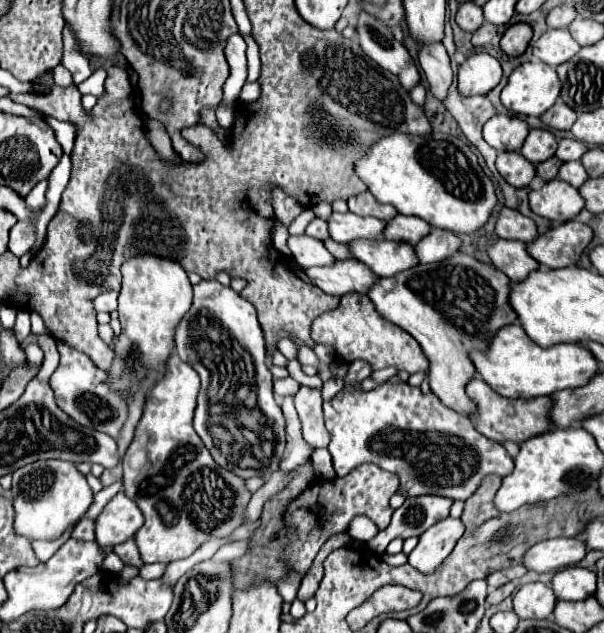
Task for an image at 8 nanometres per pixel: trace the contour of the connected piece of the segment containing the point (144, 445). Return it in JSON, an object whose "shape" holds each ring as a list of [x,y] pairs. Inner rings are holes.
{"shape":[[[173,353],[167,361],[167,373],[161,377],[155,387],[149,391],[145,401],[143,417],[135,429],[135,439],[129,445],[123,459],[123,489],[129,499],[137,503],[143,511],[145,523],[135,535],[135,545],[143,563],[171,563],[177,559],[185,559],[193,555],[207,539],[213,535],[229,535],[243,523],[243,511],[251,499],[249,489],[245,487],[245,479],[221,469],[211,453],[203,447],[203,441],[193,429],[193,411],[199,393],[199,377],[197,371],[181,361],[177,353]]]}

